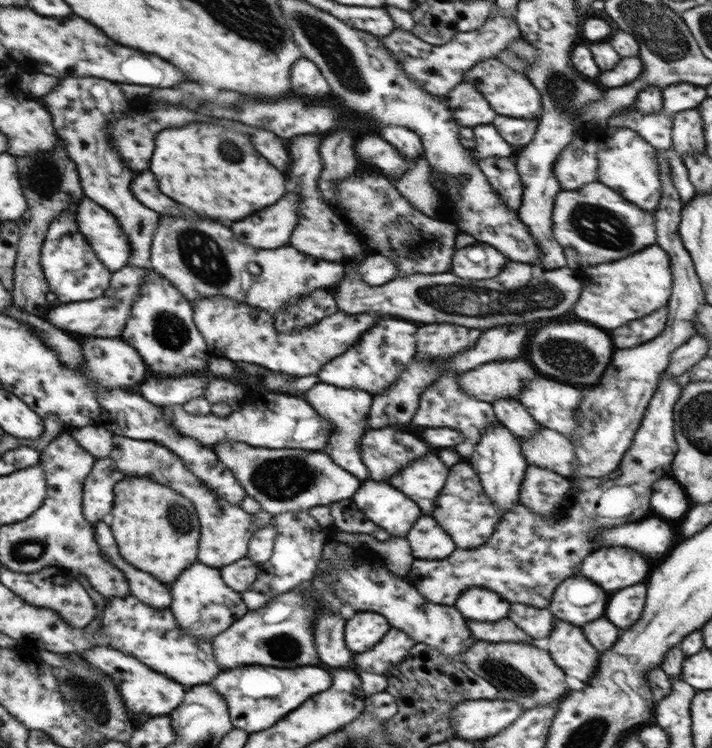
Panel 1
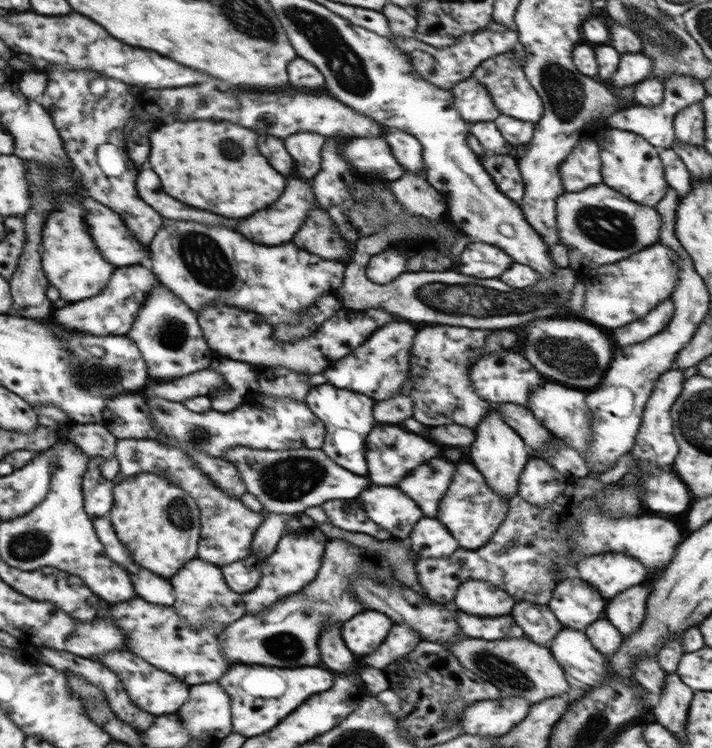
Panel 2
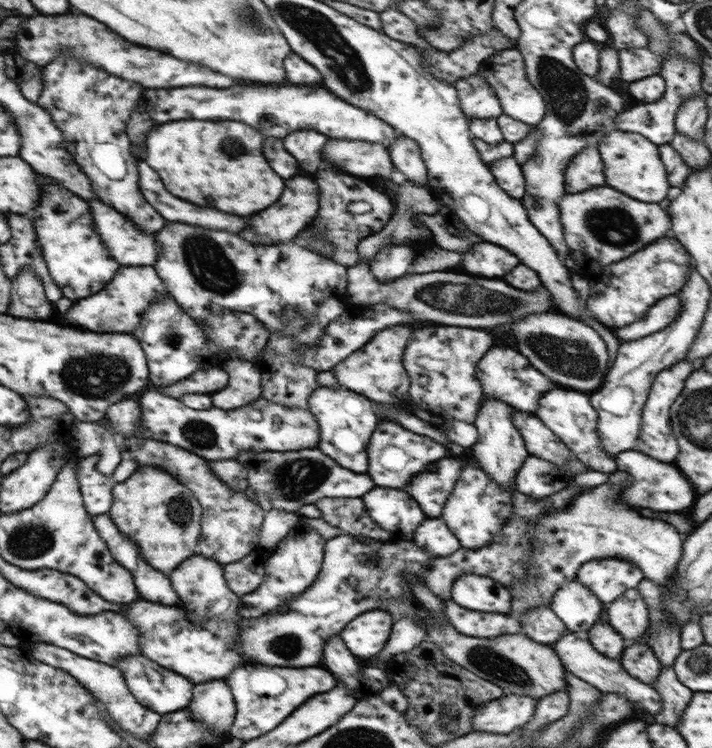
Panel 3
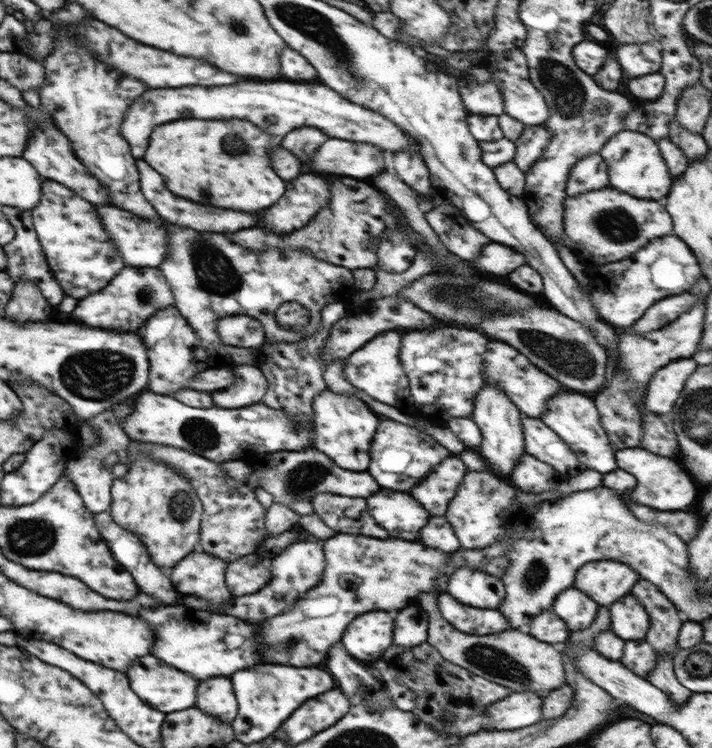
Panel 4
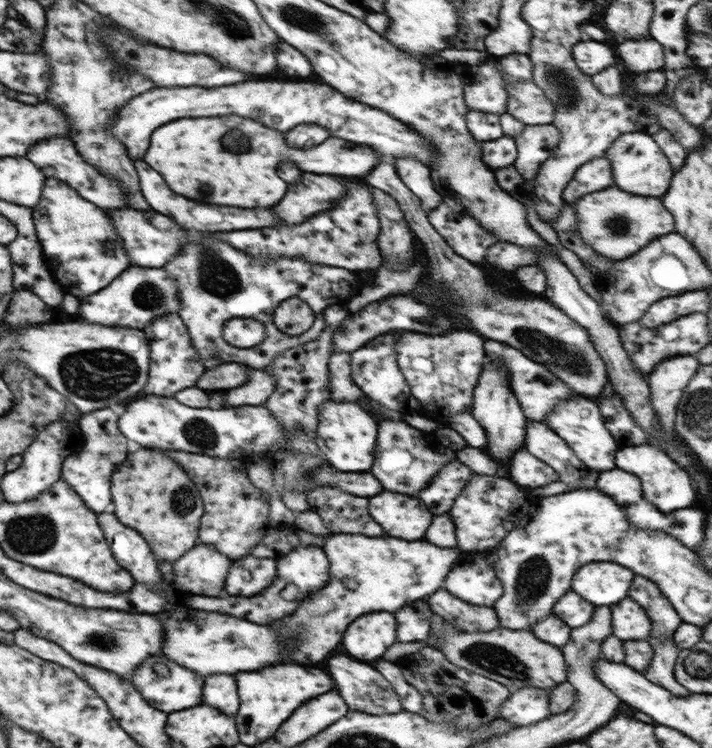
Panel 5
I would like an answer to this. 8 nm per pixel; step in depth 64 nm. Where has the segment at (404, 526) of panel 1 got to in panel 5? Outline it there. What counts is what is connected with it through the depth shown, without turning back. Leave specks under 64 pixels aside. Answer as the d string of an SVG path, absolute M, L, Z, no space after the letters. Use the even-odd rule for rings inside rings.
M382 492L370 500L370 516L390 536L402 540L420 540L432 524L432 512L418 498L396 492Z

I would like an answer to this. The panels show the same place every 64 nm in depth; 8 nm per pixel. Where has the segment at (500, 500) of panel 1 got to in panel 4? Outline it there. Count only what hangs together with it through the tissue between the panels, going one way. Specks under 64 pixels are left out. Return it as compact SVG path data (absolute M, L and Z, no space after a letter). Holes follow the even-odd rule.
M484 381L484 387L474 399L474 411L471 419L482 431L482 442L475 450L490 467L490 472L500 479L509 480L518 459L525 453L524 433L522 432L523 412L518 409L510 397L490 381Z

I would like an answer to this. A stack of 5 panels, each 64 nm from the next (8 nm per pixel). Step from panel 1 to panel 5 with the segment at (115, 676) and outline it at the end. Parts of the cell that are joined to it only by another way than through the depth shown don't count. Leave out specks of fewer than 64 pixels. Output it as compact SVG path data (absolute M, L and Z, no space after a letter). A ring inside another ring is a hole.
M150 656L146 658L146 664L140 664L136 670L132 674L134 676L133 688L138 690L153 708L164 713L172 713L202 705L202 686L204 686L205 678L168 660L166 656L156 656L156 658Z

